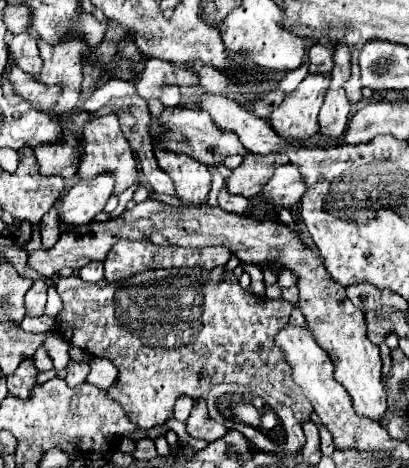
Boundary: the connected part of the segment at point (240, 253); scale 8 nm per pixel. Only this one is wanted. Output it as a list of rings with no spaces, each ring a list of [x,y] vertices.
[[[145,200],[113,220],[91,222],[81,228],[69,228],[67,232],[61,232],[53,248],[47,250],[45,246],[41,246],[39,250],[31,252],[27,258],[27,266],[37,270],[41,276],[51,278],[59,274],[59,270],[65,266],[79,270],[91,260],[105,260],[105,254],[117,240],[141,240],[143,236],[161,246],[227,246],[235,258],[247,264],[279,266],[291,270],[297,276],[301,312],[317,344],[333,360],[335,380],[345,386],[345,390],[353,398],[353,408],[359,416],[383,422],[383,416],[387,412],[387,394],[381,384],[383,362],[379,356],[379,348],[367,338],[365,312],[353,306],[353,302],[345,294],[345,288],[329,276],[321,256],[315,254],[307,244],[303,244],[299,234],[281,220],[259,220],[255,216],[223,212],[221,208],[211,206],[169,206],[159,200]]]

